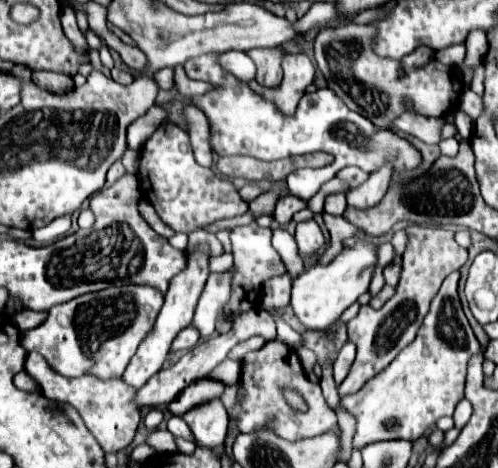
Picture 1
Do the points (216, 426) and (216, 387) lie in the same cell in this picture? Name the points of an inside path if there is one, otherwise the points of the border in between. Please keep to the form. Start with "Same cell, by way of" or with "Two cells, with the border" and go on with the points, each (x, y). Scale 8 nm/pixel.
Two cells, with the border (180, 415), (182, 415), (184, 412), (189, 412), (192, 408), (198, 407), (198, 404), (209, 403), (209, 401), (213, 399), (221, 399)

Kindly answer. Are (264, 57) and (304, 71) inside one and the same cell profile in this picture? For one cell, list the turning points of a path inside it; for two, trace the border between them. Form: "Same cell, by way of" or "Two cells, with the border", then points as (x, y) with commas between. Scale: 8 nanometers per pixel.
Two cells, with the border (266, 88), (278, 87), (282, 83), (283, 70), (281, 67), (281, 63), (285, 54)

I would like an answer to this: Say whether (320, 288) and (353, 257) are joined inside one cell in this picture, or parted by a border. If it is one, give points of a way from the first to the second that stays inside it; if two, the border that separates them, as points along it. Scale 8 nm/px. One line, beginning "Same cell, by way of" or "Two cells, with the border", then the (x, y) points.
Same cell, by way of (336, 274)

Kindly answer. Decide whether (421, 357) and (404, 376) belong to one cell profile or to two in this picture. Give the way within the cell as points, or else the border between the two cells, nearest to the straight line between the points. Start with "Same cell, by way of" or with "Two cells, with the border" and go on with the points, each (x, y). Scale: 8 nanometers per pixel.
Same cell, by way of (405, 361)

